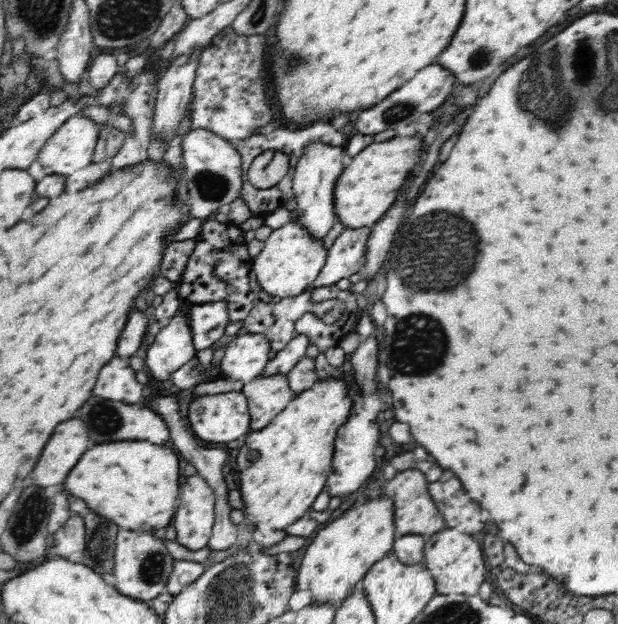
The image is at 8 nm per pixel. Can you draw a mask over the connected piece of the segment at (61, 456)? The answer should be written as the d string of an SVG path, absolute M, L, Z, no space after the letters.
M72 418L56 426L52 440L48 440L34 472L30 474L36 486L58 486L64 482L72 466L88 450L90 438L86 424L78 418Z

